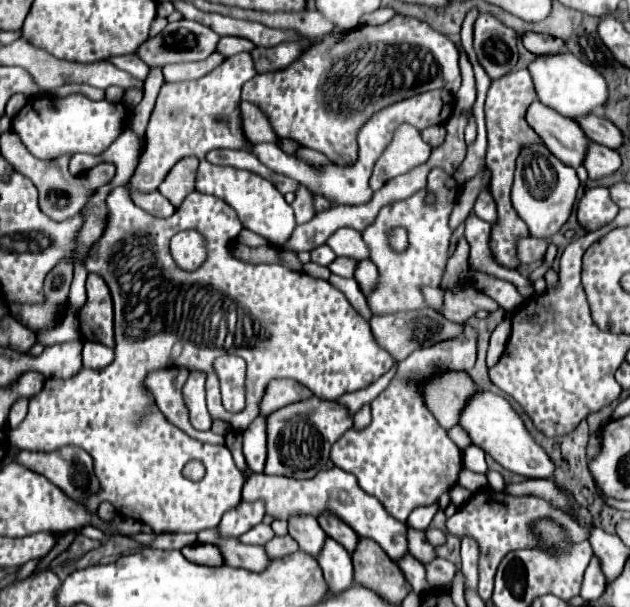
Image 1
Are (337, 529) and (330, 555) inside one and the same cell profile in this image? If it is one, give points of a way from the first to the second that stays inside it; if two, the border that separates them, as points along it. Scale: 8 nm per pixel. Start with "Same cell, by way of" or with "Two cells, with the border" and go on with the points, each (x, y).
Two cells, with the border (327, 536), (334, 539), (334, 541), (340, 543), (340, 545), (343, 545), (346, 548), (346, 551), (349, 551), (351, 554)

